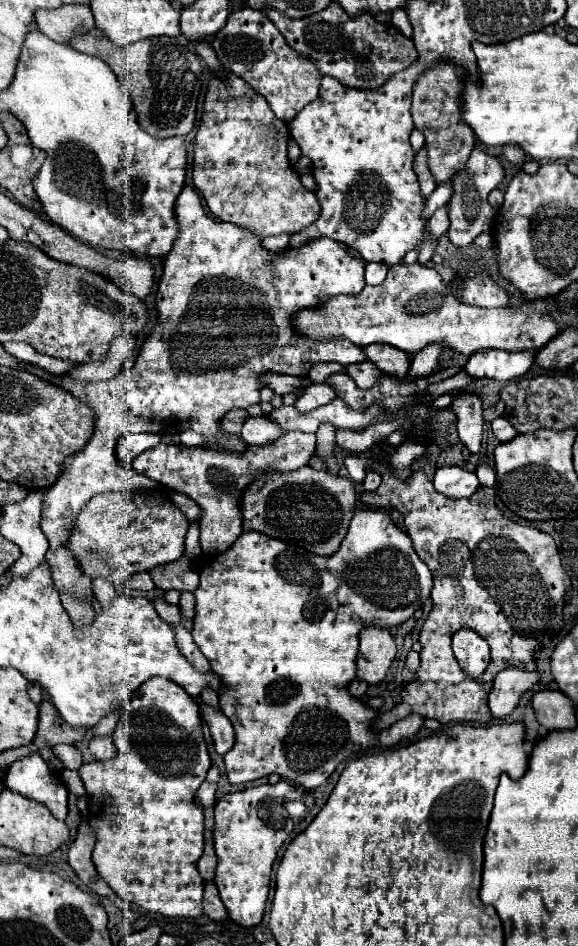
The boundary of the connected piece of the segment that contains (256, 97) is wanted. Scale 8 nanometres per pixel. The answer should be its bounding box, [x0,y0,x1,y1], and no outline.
[194,72,320,238]

